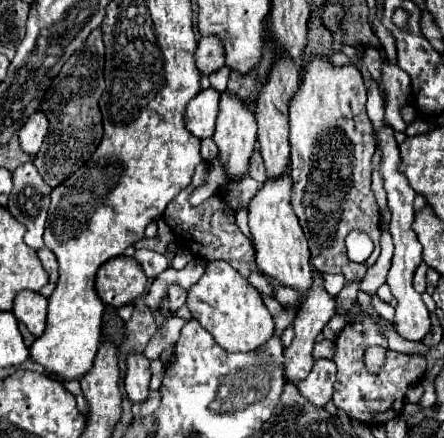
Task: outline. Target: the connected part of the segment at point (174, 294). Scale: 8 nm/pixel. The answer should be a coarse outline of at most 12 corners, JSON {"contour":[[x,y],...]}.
{"contour":[[170,285],[168,299],[172,313],[186,301],[186,289]]}

